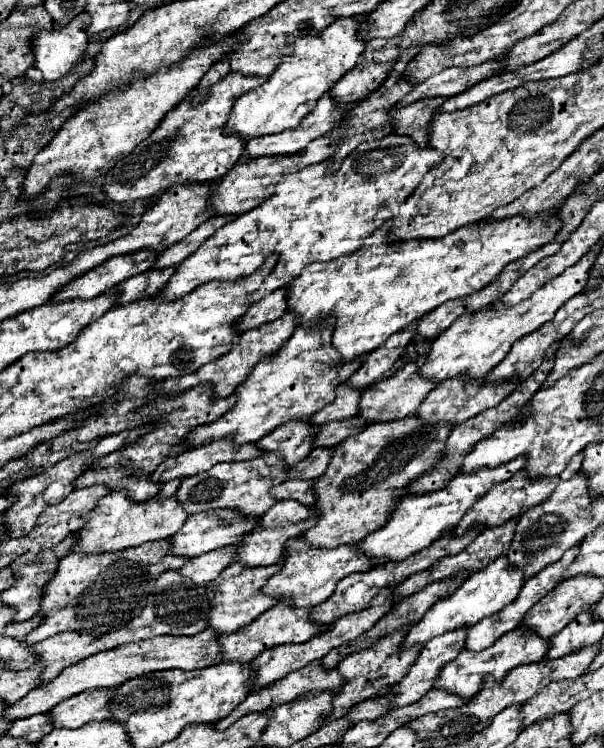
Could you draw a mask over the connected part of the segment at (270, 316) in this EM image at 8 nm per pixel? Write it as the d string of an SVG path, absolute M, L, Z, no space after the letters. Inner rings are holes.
M276 289L274 293L262 297L258 303L252 303L246 315L236 321L234 329L236 331L248 331L254 327L260 327L262 323L274 321L286 313L286 301L284 301L284 289Z

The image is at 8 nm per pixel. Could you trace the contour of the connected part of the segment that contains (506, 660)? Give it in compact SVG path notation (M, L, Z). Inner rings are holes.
M514 629L512 633L506 633L504 637L500 637L500 641L496 641L496 645L492 645L480 653L468 653L466 649L462 649L454 661L444 665L440 675L434 679L432 689L444 689L448 693L456 693L460 699L470 699L472 695L476 695L480 691L482 679L486 675L492 675L496 681L500 681L500 679L504 679L504 675L508 675L508 671L512 671L518 665L542 661L546 651L548 651L548 641L542 641L540 637L536 637L536 633L524 633L522 629Z

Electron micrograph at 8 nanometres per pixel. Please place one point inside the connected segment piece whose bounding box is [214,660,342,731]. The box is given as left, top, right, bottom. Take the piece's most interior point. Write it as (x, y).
(312, 678)

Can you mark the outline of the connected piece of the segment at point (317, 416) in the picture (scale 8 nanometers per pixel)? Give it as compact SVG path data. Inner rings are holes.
M340 385L336 387L336 399L332 403L328 403L324 409L316 411L310 417L310 423L314 427L322 427L324 423L330 421L342 421L348 417L354 417L358 413L358 399L360 399L358 389L350 389L348 385Z

